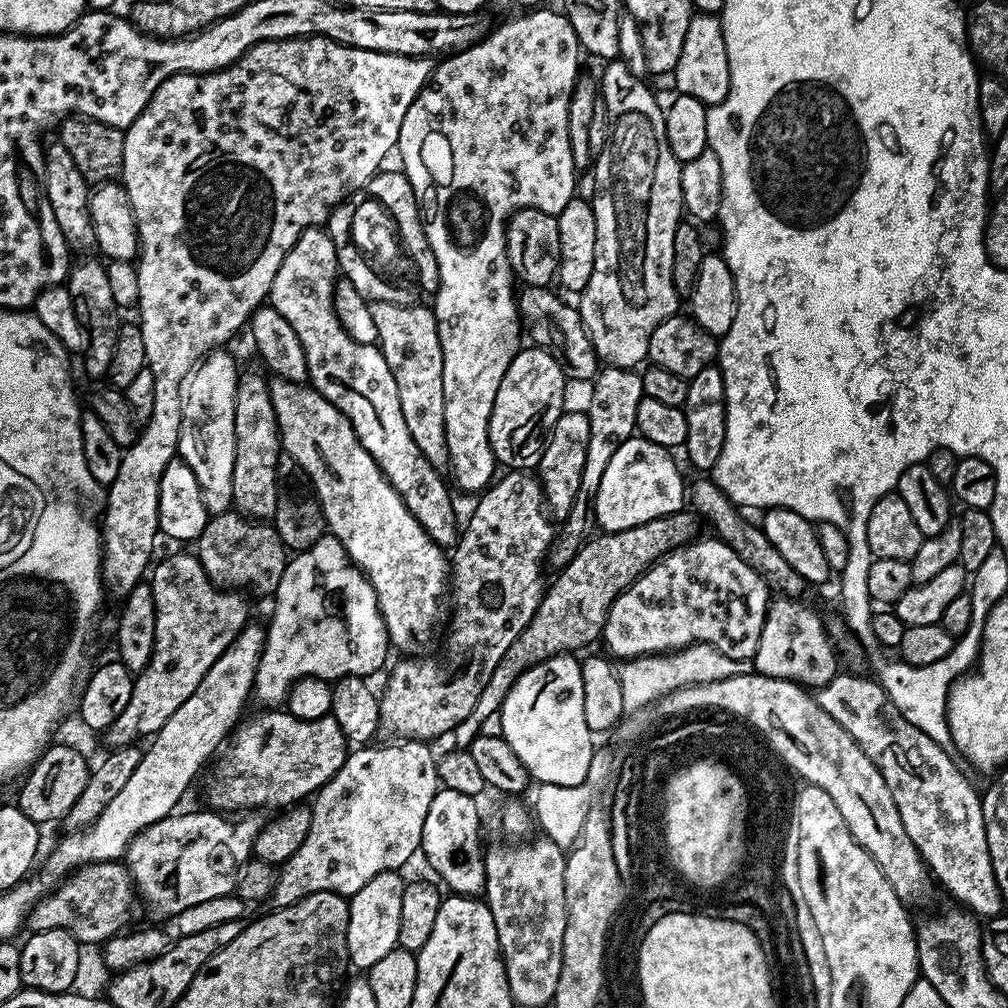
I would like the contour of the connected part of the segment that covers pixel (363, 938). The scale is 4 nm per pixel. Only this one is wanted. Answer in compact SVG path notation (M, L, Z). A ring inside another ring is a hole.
M399 871L379 872L358 894L348 900L348 921L346 922L346 950L348 951L348 964L356 970L367 970L374 966L385 954L390 954L398 946L398 925L402 922L402 894L404 893L405 877L400 877Z

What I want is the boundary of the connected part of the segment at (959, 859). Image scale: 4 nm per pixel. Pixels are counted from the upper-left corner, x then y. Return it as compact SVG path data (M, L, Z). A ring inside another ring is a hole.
M837 674L830 683L815 689L814 695L818 706L858 742L858 746L878 766L882 778L886 778L886 786L890 786L890 794L894 794L894 806L898 806L898 815L902 817L902 826L906 826L906 834L910 834L910 842L920 851L920 856L928 865L929 873L963 906L977 918L991 918L1001 915L1006 902L1000 896L1000 887L994 878L994 866L990 862L990 850L986 846L986 822L984 821L984 802L981 793L964 777L959 766L952 761L953 753L934 738L929 738L918 730L918 726L910 726L906 718L894 706L894 702L886 694L879 679L867 680L864 676L844 676Z

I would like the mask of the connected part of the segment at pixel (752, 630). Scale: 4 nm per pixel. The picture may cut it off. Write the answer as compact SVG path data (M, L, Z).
M696 538L691 543L673 548L647 569L628 588L622 590L610 605L605 620L602 643L609 648L617 661L637 660L639 656L654 656L678 652L691 644L708 644L714 650L748 662L758 650L758 638L762 638L762 626L770 603L768 584L757 572L750 570L734 550L719 538L702 540Z

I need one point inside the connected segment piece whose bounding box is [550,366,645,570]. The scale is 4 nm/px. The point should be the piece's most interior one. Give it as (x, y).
(612, 410)

